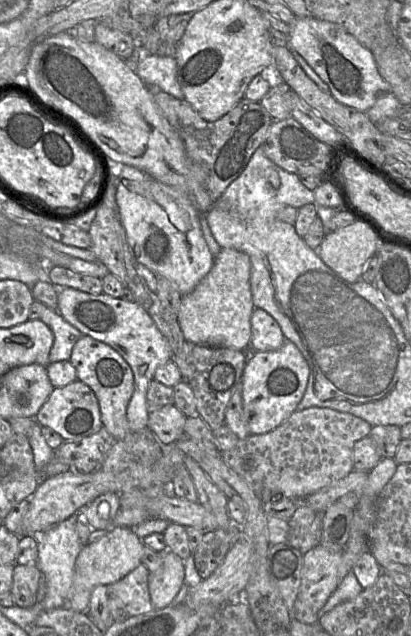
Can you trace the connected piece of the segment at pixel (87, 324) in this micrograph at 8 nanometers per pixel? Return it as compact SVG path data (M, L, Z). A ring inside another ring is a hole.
M61 288L58 293L58 313L84 336L89 336L116 350L133 372L134 391L127 407L130 432L147 426L149 408L146 391L158 368L170 361L170 349L164 336L149 314L137 303L106 294L92 295L73 288Z

